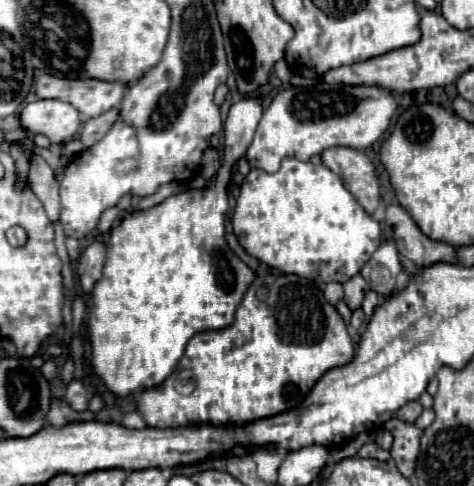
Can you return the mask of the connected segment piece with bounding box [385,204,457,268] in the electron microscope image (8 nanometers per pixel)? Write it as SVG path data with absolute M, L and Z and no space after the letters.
M389 204L385 222L395 226L395 242L401 256L409 258L417 268L427 268L437 262L457 264L457 254L453 254L455 248L427 238L401 206Z

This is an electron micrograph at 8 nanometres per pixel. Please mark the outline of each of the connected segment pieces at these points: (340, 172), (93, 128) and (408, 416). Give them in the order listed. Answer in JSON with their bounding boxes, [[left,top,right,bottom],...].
[[321,146,381,214],[79,108,119,146],[397,400,423,422]]

